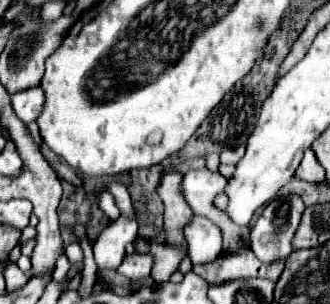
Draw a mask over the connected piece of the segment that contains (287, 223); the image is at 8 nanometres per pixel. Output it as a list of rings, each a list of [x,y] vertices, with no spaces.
[[[297,195],[287,199],[273,199],[261,211],[251,229],[251,251],[263,263],[287,259],[293,251],[291,239],[297,231],[305,205]]]

